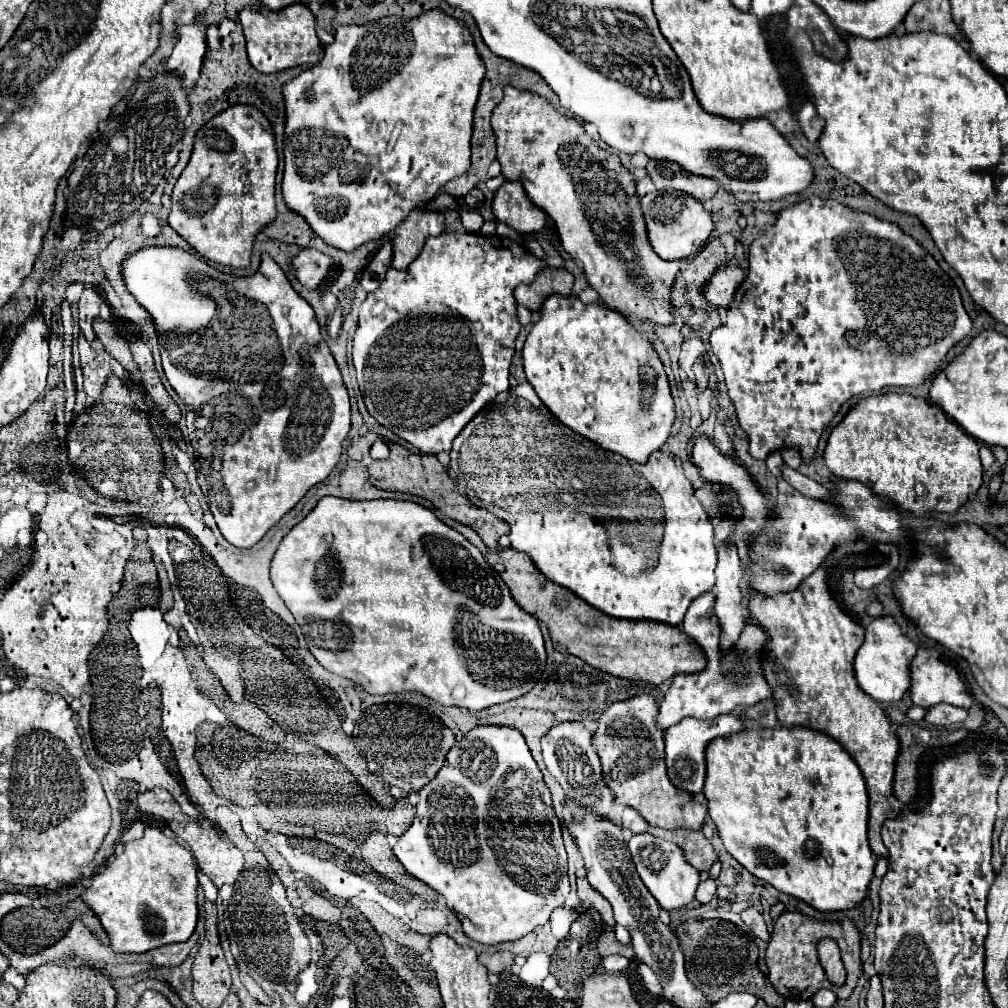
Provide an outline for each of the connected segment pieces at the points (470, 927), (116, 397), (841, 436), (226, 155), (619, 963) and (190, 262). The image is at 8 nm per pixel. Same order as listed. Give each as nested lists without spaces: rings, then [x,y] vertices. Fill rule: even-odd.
[[[474,727],[462,741],[458,741],[452,751],[448,753],[446,765],[438,771],[436,779],[432,779],[422,791],[420,791],[420,801],[416,807],[416,817],[414,823],[408,827],[408,831],[398,837],[396,845],[394,845],[394,855],[398,857],[398,861],[404,865],[404,869],[414,875],[416,879],[420,879],[422,883],[426,883],[428,887],[432,887],[434,891],[438,891],[444,899],[448,909],[460,919],[464,933],[478,943],[484,945],[500,945],[500,943],[508,943],[508,941],[518,941],[524,935],[528,935],[530,931],[534,931],[538,925],[548,923],[550,913],[564,905],[568,895],[560,895],[560,893],[568,893],[568,883],[566,881],[552,881],[552,851],[566,851],[564,847],[552,847],[552,843],[562,843],[562,827],[560,821],[554,813],[552,807],[552,799],[550,799],[550,791],[542,779],[542,773],[536,765],[536,761],[532,759],[530,751],[526,751],[526,743],[522,743],[522,735],[512,735],[510,729],[506,727]]]
[[[110,377],[100,399],[104,403],[132,403],[130,399],[130,391],[122,385],[122,381],[118,377]]]
[[[884,393],[862,399],[844,417],[844,421],[832,429],[824,451],[824,463],[834,477],[860,481],[872,489],[874,495],[886,497],[902,511],[908,511],[916,517],[924,517],[932,511],[956,513],[982,485],[978,441],[960,429],[936,405],[906,393]]]
[[[232,105],[214,119],[210,119],[196,135],[192,157],[174,185],[170,225],[184,237],[202,257],[212,263],[228,267],[248,267],[252,243],[258,231],[262,231],[274,217],[274,181],[276,181],[278,153],[274,145],[274,133],[268,119],[252,105]]]
[[[608,955],[608,957],[604,957],[604,959],[602,959],[604,969],[606,969],[606,971],[610,971],[610,973],[624,971],[624,969],[628,967],[628,963],[630,963],[630,959],[626,959],[626,957],[622,957],[622,955]]]
[[[142,247],[138,251],[134,251],[132,255],[128,255],[122,261],[122,281],[128,289],[128,293],[148,311],[148,315],[152,317],[156,331],[158,331],[158,343],[160,343],[160,353],[162,353],[162,365],[164,365],[164,375],[170,381],[170,385],[174,387],[174,391],[178,393],[178,397],[184,401],[186,405],[186,417],[190,423],[194,423],[198,429],[198,433],[190,433],[192,445],[196,449],[196,469],[198,469],[198,483],[202,485],[202,493],[206,497],[206,503],[216,519],[216,525],[220,529],[220,533],[224,535],[224,539],[228,543],[232,543],[238,549],[250,549],[252,545],[256,545],[266,531],[276,525],[284,513],[288,513],[304,495],[310,487],[314,487],[316,483],[324,481],[332,469],[338,463],[340,451],[342,451],[342,441],[346,439],[348,431],[350,431],[350,399],[348,399],[348,391],[342,383],[342,375],[338,371],[338,365],[328,349],[328,345],[322,341],[320,335],[320,327],[318,327],[318,319],[314,315],[314,309],[292,289],[288,277],[284,275],[284,271],[278,267],[278,263],[268,255],[262,253],[262,261],[260,267],[254,275],[248,277],[236,277],[230,273],[222,273],[216,267],[204,263],[200,257],[186,253],[180,247]],[[210,375],[218,377],[218,379],[230,379],[234,385],[210,385]],[[222,455],[222,469],[216,477],[216,461],[214,457]]]

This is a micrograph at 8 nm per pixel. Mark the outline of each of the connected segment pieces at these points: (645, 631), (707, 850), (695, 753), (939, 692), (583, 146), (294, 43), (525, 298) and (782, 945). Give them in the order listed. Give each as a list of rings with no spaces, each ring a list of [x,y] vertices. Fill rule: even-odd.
[[[490,549],[486,559],[508,585],[514,601],[538,621],[548,625],[552,643],[558,651],[568,651],[592,667],[598,667],[610,675],[618,675],[620,679],[654,685],[660,685],[678,673],[698,673],[706,667],[704,651],[678,627],[658,621],[624,621],[604,615],[602,611],[584,603],[580,597],[572,595],[572,591],[566,587],[544,579],[544,575],[532,567],[532,561],[518,551]]]
[[[650,829],[654,837],[664,837],[672,843],[676,843],[684,851],[684,859],[696,867],[700,873],[708,871],[716,861],[718,855],[714,853],[710,841],[704,837],[702,831],[688,831],[688,829],[676,829],[676,831],[666,831],[666,829]]]
[[[720,715],[716,719],[682,719],[676,723],[676,727],[670,727],[664,731],[664,759],[666,759],[666,769],[668,769],[668,779],[682,791],[688,793],[698,793],[702,791],[704,785],[704,775],[706,775],[706,759],[704,759],[704,745],[716,737],[726,737],[732,733],[742,731],[742,719],[736,715]]]
[[[920,649],[912,661],[912,687],[910,697],[914,705],[932,707],[938,703],[950,703],[970,707],[972,697],[960,679],[960,673],[944,663],[936,649]]]
[[[504,87],[504,99],[492,113],[492,129],[496,133],[502,175],[508,181],[520,181],[528,199],[554,221],[564,251],[582,263],[588,283],[598,291],[604,305],[616,309],[626,319],[634,315],[642,323],[650,323],[654,327],[672,325],[674,307],[670,303],[670,295],[678,261],[664,261],[652,251],[632,173],[612,159],[608,151],[598,147],[586,135],[578,119],[558,113],[544,97],[526,89]]]
[[[294,3],[280,11],[266,9],[262,5],[248,5],[240,11],[240,23],[244,27],[248,59],[260,73],[278,73],[288,67],[306,63],[316,65],[320,61],[322,43],[316,37],[316,21],[304,3]]]
[[[540,273],[534,277],[532,283],[518,285],[514,289],[514,297],[520,305],[528,307],[530,311],[538,311],[548,295],[568,295],[572,291],[572,285],[572,273]]]
[[[784,911],[776,923],[774,923],[774,931],[770,935],[770,943],[768,943],[768,951],[766,951],[766,965],[770,969],[768,979],[772,983],[772,987],[784,995],[786,999],[792,1001],[802,1001],[802,999],[812,999],[812,995],[820,989],[830,989],[838,999],[848,999],[856,987],[856,981],[862,977],[862,959],[860,959],[860,933],[854,925],[854,921],[816,921],[812,917],[806,917],[798,911]],[[830,937],[838,943],[840,947],[840,955],[846,967],[846,983],[842,987],[836,987],[828,981],[820,961],[818,961],[818,953],[816,953],[816,945],[820,939]]]

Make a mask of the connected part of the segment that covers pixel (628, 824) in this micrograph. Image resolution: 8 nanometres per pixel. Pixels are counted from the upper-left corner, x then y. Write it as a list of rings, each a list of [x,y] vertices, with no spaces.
[[[626,807],[624,811],[622,811],[622,825],[626,827],[626,829],[630,829],[632,833],[644,833],[644,831],[648,831],[648,823],[640,817],[640,813],[638,811],[632,811],[632,807]]]

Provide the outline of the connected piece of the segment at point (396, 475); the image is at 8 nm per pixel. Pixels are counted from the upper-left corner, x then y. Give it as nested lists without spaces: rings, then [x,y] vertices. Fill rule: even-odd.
[[[402,445],[390,447],[390,457],[386,461],[374,461],[368,467],[368,475],[372,479],[372,485],[384,491],[402,491],[410,495],[418,495],[434,503],[436,507],[442,505],[442,467],[436,459],[436,455],[414,455],[408,451],[400,451]]]

